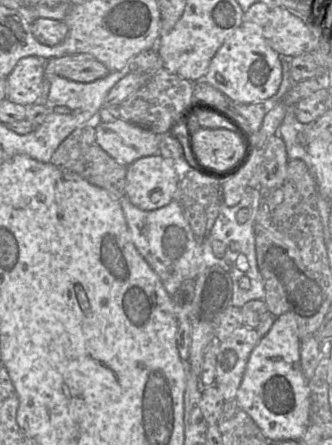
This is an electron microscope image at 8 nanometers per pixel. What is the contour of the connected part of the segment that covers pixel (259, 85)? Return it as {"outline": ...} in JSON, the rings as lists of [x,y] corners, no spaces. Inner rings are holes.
{"outline":[[[241,25],[217,50],[204,80],[234,102],[261,103],[278,91],[282,81],[281,57],[267,44],[257,25]]]}

